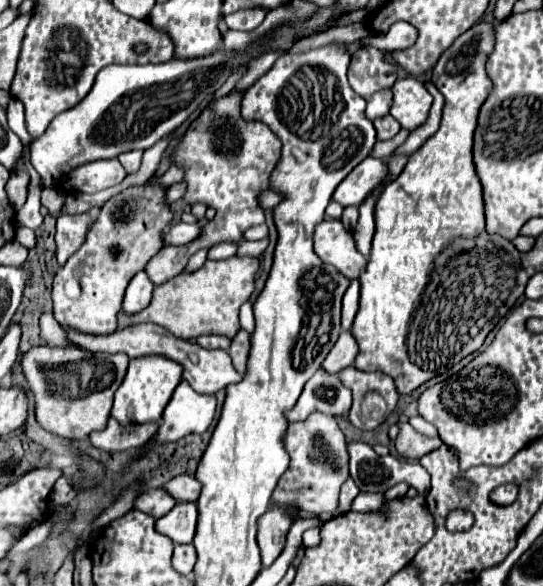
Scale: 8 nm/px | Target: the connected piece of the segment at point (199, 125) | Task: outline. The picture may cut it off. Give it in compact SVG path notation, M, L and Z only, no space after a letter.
M226 95L208 105L184 133L182 143L174 151L174 161L182 163L186 169L184 181L188 183L188 189L184 199L188 203L206 203L216 209L216 215L203 227L202 239L196 239L190 247L166 245L146 263L144 271L154 285L162 285L182 273L194 251L214 247L220 241L238 243L238 255L260 257L268 247L268 241L246 241L242 233L266 219L258 199L262 191L270 189L270 175L280 161L280 139L264 123L244 123L240 117L240 99L242 95Z

